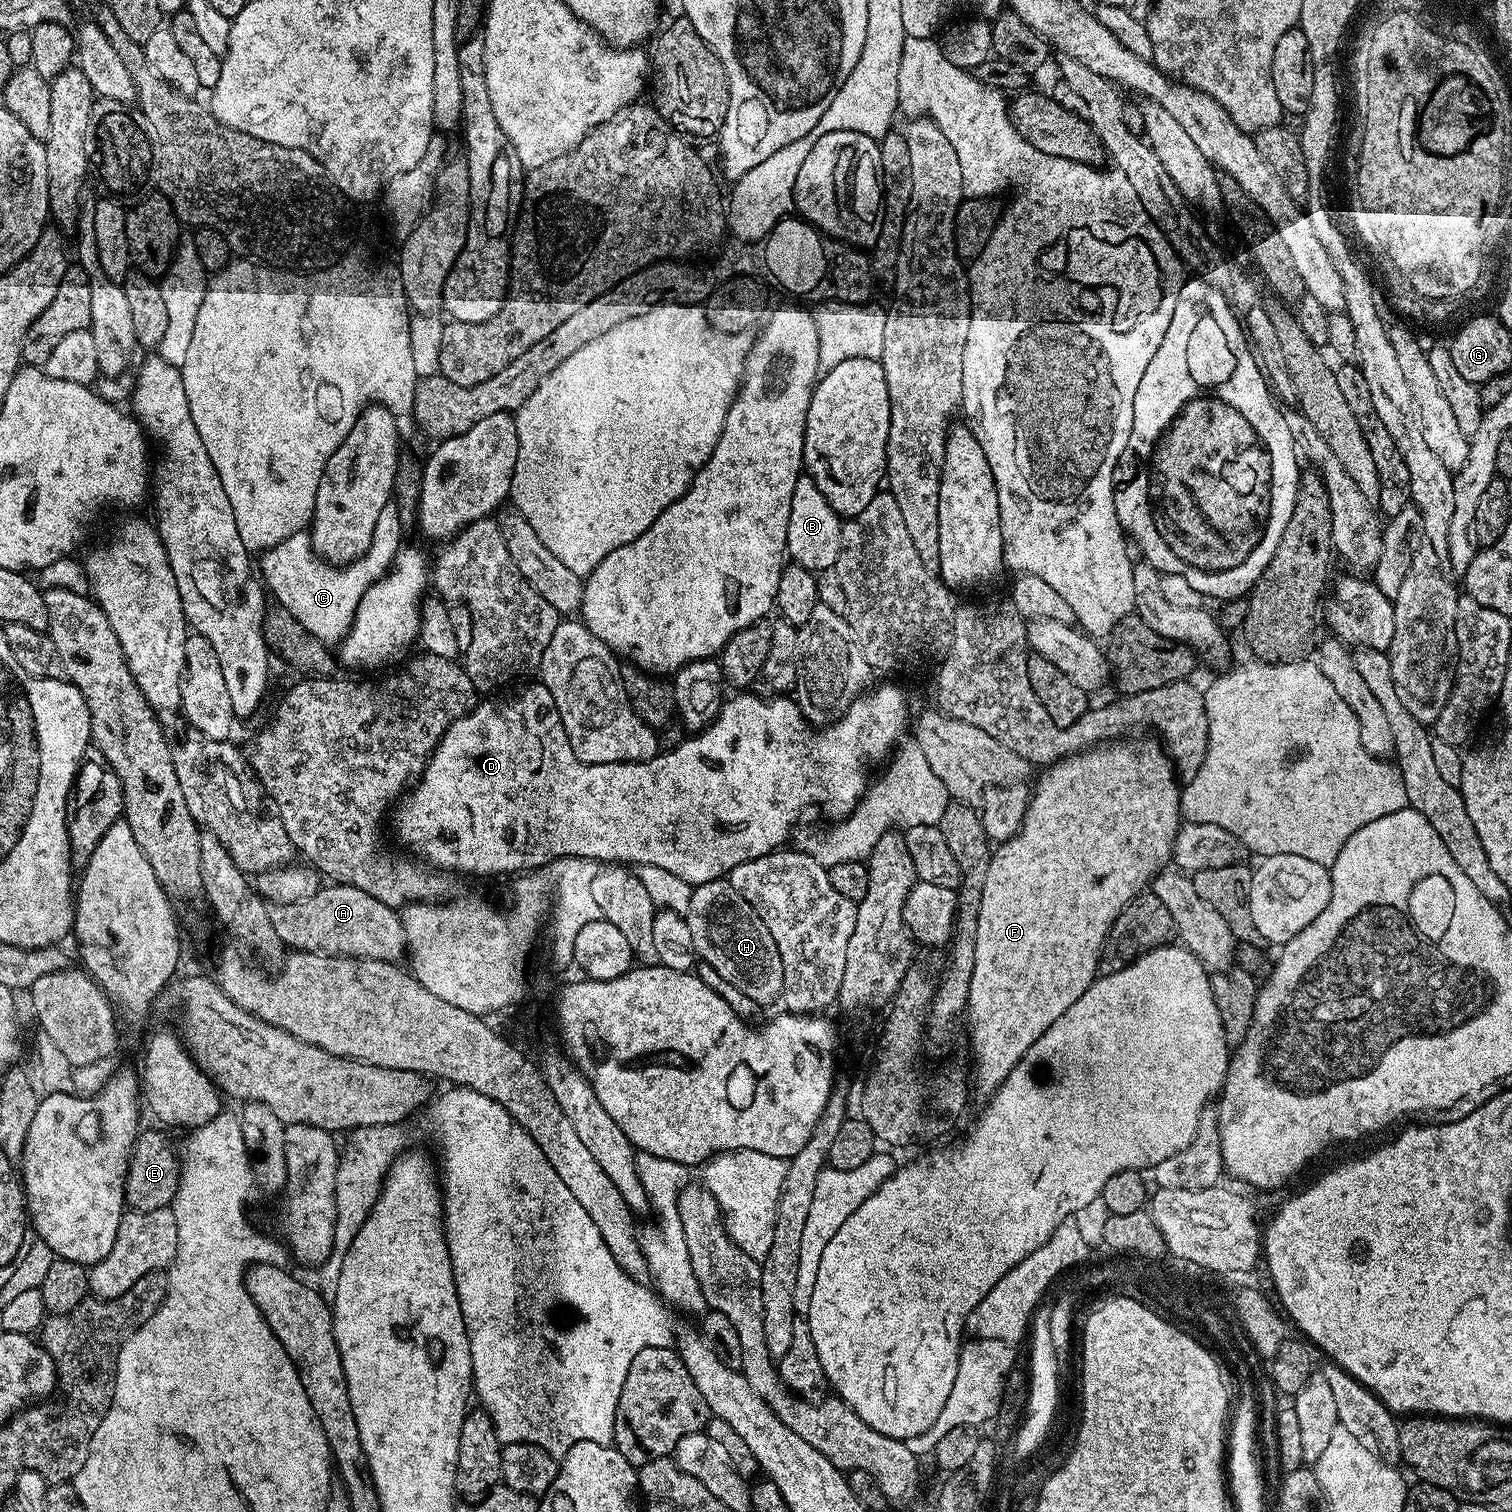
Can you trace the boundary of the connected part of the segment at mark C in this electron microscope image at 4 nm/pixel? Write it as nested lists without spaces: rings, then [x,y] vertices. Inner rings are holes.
[[[389,502],[378,514],[374,535],[366,554],[360,555],[347,565],[335,565],[322,560],[313,550],[311,535],[307,531],[292,534],[272,548],[261,553],[258,570],[261,581],[269,595],[287,612],[307,634],[325,644],[338,644],[348,633],[357,612],[358,602],[366,590],[393,567],[403,542],[400,511],[394,502]]]

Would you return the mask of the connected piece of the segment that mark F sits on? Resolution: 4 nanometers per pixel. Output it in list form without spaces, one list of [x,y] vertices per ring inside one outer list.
[[[1117,738],[1111,742],[1095,745],[1083,752],[1077,752],[1075,756],[1068,756],[1065,760],[1058,760],[1055,764],[1045,767],[1044,772],[1037,782],[1036,788],[1031,789],[1030,799],[1028,801],[1028,809],[1026,810],[1026,818],[1023,826],[1018,830],[1016,836],[995,845],[992,857],[990,858],[990,866],[986,866],[986,882],[982,882],[982,902],[978,910],[978,930],[976,931],[976,945],[974,946],[974,970],[970,978],[970,994],[968,995],[968,1010],[966,1013],[966,1032],[968,1028],[968,1036],[972,1039],[972,1052],[976,1055],[976,1084],[974,1080],[974,1088],[984,1095],[984,1098],[991,1097],[992,1093],[997,1092],[1002,1086],[1002,1082],[1010,1074],[1010,1070],[1014,1070],[1014,1066],[1018,1066],[1018,1062],[1030,1050],[1030,1046],[1034,1046],[1034,1042],[1038,1042],[1038,1038],[1042,1038],[1042,1034],[1046,1034],[1046,1030],[1050,1030],[1050,1026],[1054,1026],[1054,1022],[1058,1022],[1058,1018],[1062,1018],[1062,1014],[1066,1014],[1066,1010],[1070,1010],[1070,1006],[1074,1006],[1074,1002],[1078,1002],[1078,998],[1082,998],[1082,994],[1086,994],[1086,990],[1098,978],[1100,972],[1100,953],[1104,950],[1104,939],[1108,936],[1108,931],[1112,928],[1112,924],[1118,918],[1118,914],[1122,914],[1122,910],[1131,902],[1135,896],[1140,895],[1151,885],[1152,881],[1169,867],[1172,860],[1172,851],[1174,850],[1174,842],[1176,835],[1182,823],[1182,813],[1180,811],[1180,793],[1182,784],[1179,779],[1174,778],[1174,768],[1170,763],[1170,757],[1159,743],[1156,744],[1139,744],[1136,740],[1128,740]]]

